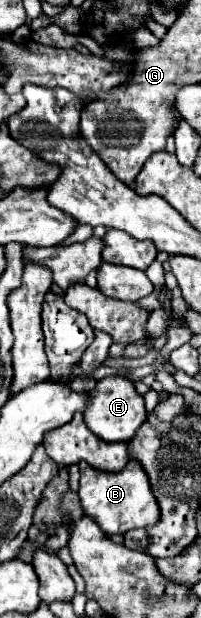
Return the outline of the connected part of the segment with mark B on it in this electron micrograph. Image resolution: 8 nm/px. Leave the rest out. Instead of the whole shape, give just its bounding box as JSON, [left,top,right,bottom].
[80,458,160,534]

